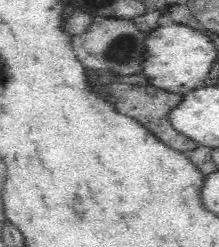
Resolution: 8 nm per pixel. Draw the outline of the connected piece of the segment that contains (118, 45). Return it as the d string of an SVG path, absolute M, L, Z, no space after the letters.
M98 18L83 33L73 37L77 58L90 69L112 71L115 75L136 75L143 71L148 31L140 31L131 19Z

